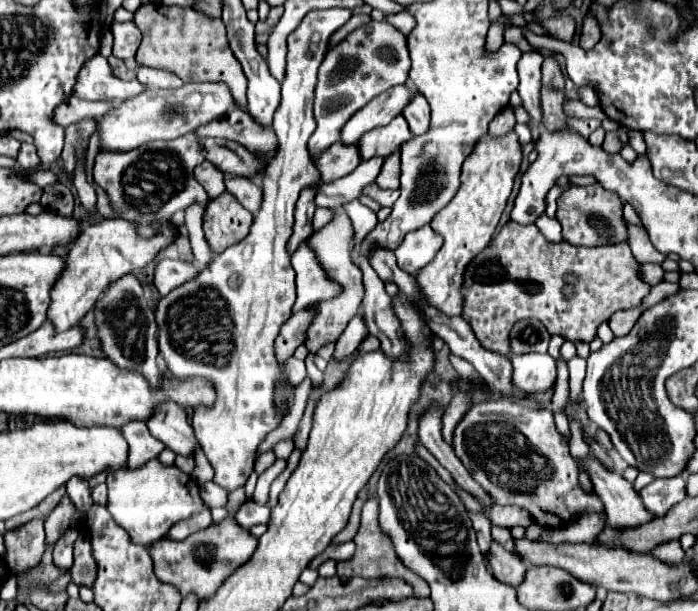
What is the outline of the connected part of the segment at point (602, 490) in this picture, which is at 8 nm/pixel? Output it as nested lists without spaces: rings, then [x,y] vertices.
[[[587,454],[581,464],[591,478],[593,490],[599,494],[599,498],[605,504],[607,522],[611,526],[627,528],[653,520],[653,516],[645,510],[639,494],[633,490],[633,484],[627,482],[621,474],[607,470],[591,454]]]

